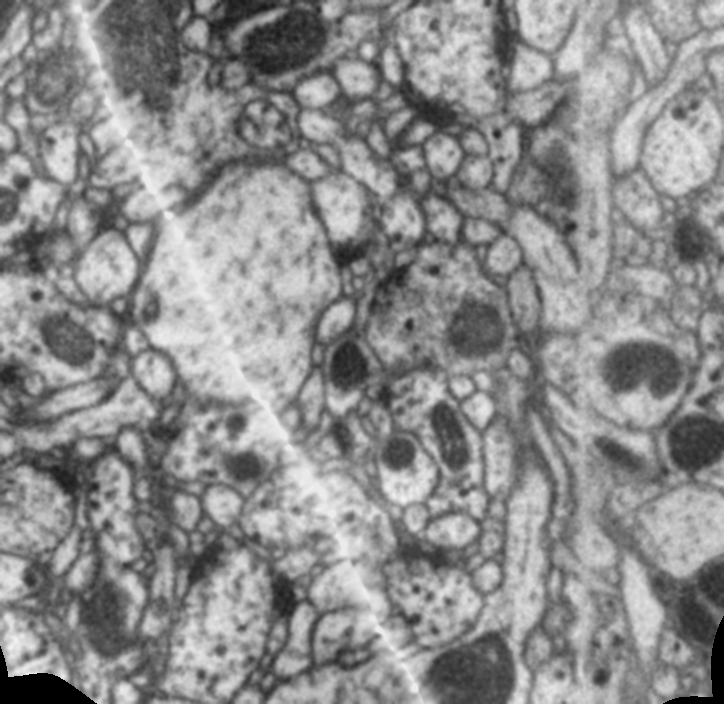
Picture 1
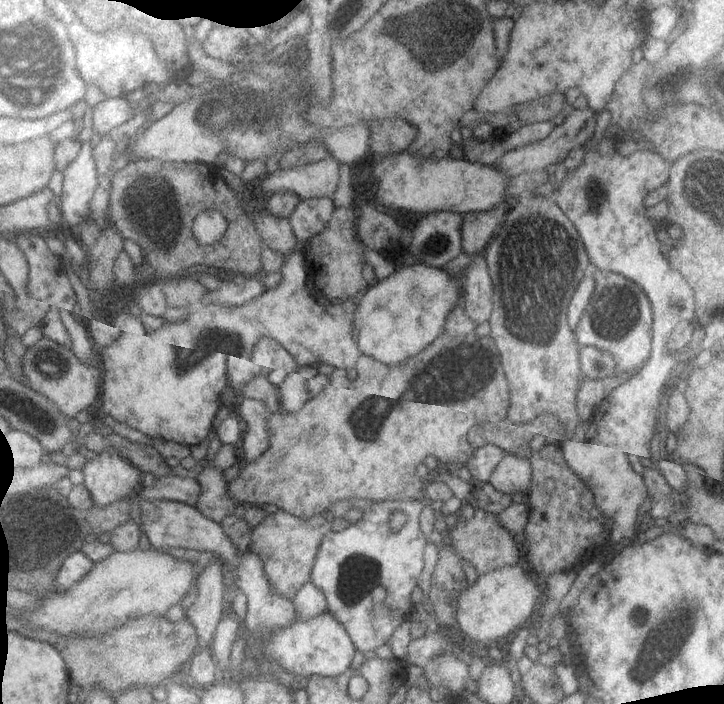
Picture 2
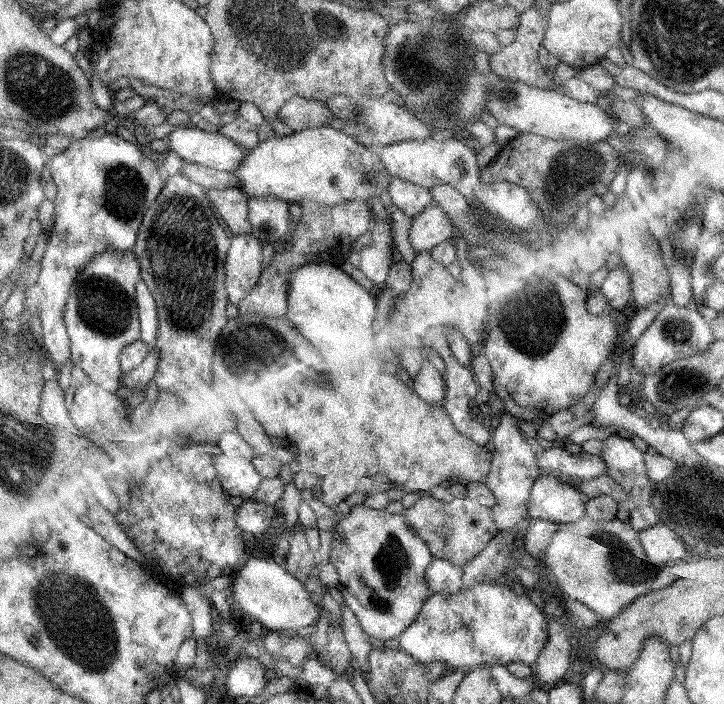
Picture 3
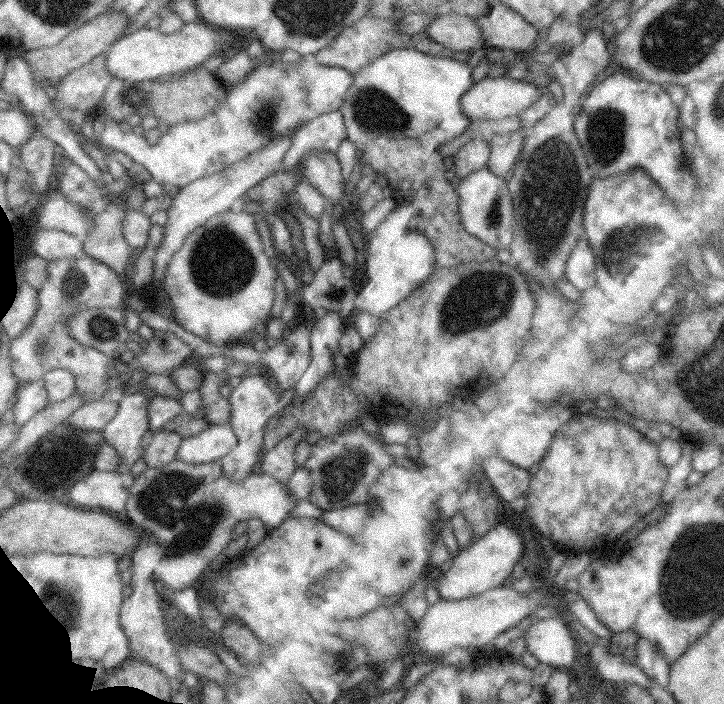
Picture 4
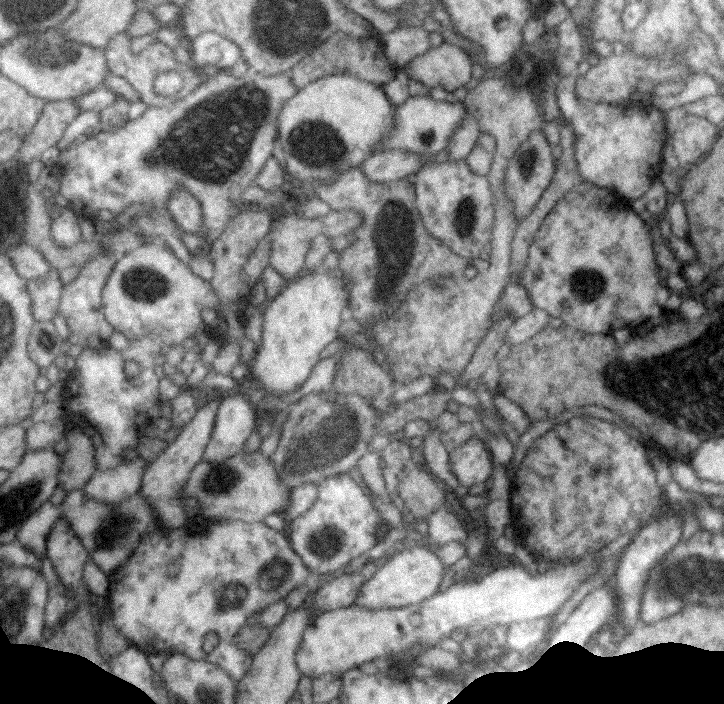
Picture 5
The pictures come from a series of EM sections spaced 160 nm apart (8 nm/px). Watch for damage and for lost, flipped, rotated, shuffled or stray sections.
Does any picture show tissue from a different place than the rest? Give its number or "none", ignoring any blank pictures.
1

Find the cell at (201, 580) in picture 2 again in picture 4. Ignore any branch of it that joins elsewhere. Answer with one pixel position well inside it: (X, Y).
(254, 407)

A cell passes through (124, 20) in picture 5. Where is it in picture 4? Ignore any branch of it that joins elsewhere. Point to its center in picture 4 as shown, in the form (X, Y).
(50, 64)

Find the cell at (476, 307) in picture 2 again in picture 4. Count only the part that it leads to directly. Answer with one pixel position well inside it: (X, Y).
(484, 210)

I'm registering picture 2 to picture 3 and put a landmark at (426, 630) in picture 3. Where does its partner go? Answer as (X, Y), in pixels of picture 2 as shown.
(334, 640)

